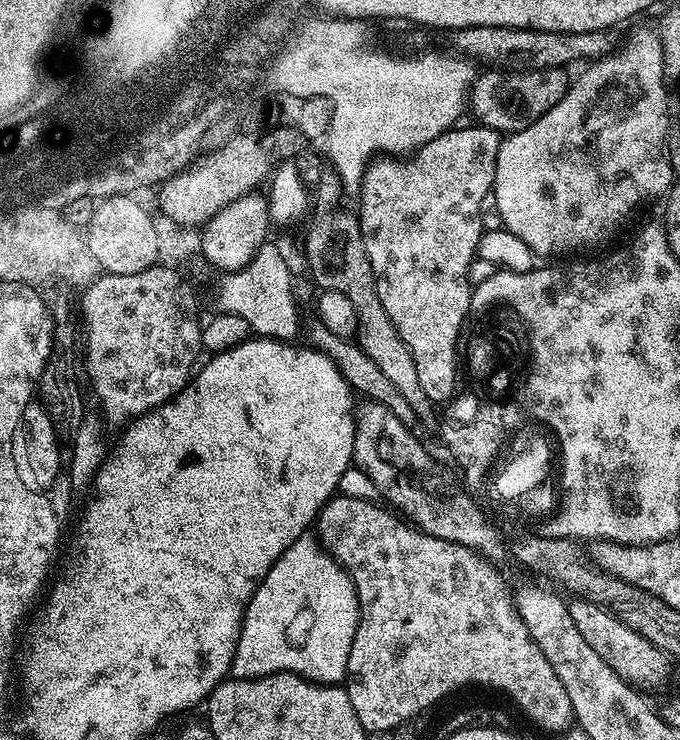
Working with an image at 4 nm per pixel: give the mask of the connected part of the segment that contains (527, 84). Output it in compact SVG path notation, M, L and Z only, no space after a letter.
M562 68L530 70L529 72L501 72L484 70L473 79L470 89L470 110L485 128L492 128L501 134L526 130L530 122L538 122L546 110L558 106L568 92L569 73Z

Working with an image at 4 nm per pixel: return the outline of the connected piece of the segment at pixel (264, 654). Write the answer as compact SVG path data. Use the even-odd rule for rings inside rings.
M315 535L299 536L281 554L278 562L270 566L266 578L254 590L244 621L240 624L240 637L232 659L231 675L238 680L254 680L276 672L292 672L314 684L339 685L348 674L350 646L360 621L360 599L348 572L325 550Z

